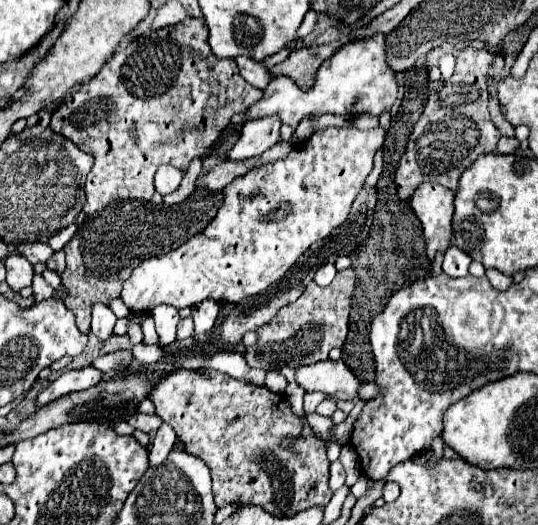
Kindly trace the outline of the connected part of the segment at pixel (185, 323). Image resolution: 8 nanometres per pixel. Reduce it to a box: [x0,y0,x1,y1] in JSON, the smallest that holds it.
[177,318,193,340]

